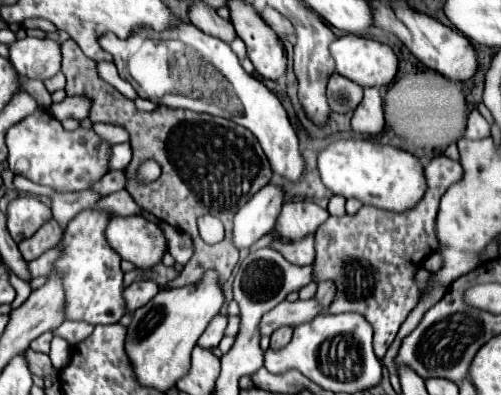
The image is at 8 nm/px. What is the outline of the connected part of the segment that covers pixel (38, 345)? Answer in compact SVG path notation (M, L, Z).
M43 333L41 337L37 337L37 339L31 341L31 349L33 351L41 351L41 353L49 353L51 339L53 339L53 333Z

